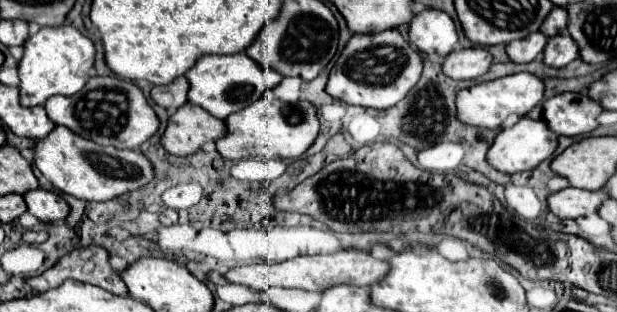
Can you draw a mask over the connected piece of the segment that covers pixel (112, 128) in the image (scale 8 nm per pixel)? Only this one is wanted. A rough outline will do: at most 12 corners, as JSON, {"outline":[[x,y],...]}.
{"outline":[[93,76],[49,98],[55,124],[97,144],[137,150],[159,128],[143,92]]}

